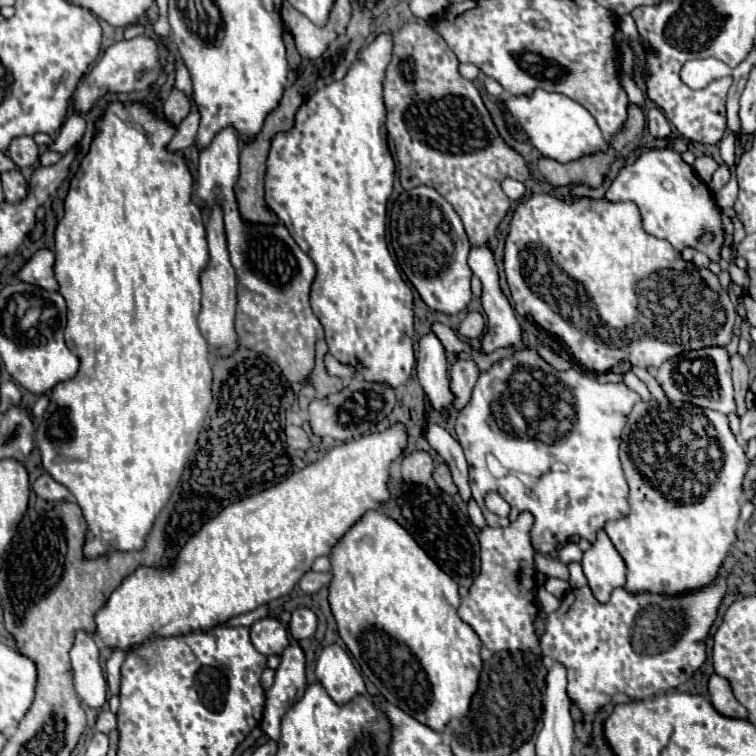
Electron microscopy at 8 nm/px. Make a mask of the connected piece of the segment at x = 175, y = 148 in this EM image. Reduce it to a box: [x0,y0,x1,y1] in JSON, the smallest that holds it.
[167,109,199,153]

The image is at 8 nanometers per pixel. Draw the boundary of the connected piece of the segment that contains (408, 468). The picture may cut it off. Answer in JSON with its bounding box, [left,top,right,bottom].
[401,451,435,485]

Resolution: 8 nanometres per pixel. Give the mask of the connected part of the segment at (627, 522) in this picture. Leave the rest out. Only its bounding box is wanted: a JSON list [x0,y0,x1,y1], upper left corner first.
[605,401,747,595]

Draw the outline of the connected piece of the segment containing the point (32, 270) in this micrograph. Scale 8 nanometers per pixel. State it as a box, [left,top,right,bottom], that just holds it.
[17,249,59,291]

